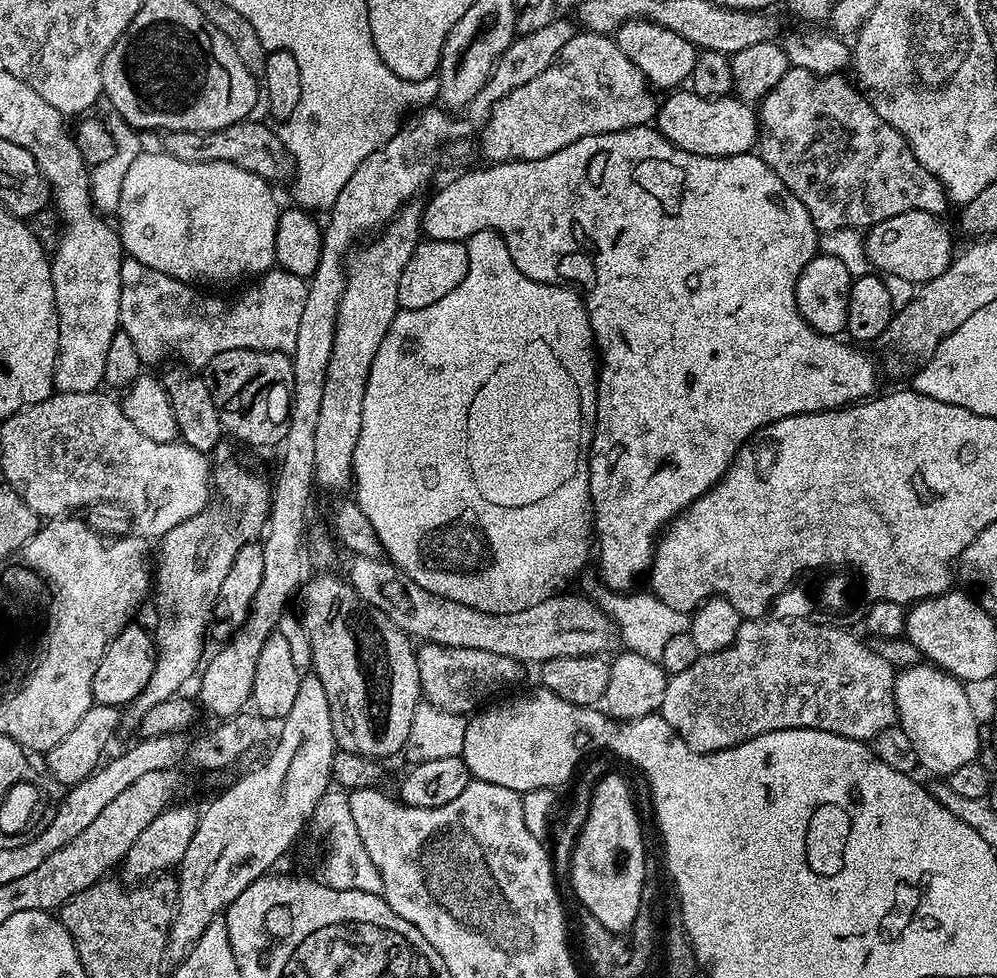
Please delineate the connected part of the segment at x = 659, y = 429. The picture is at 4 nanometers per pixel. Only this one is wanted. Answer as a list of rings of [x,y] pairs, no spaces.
[[[641,126],[638,128],[618,130],[617,132],[607,132],[606,134],[594,134],[586,138],[578,138],[578,142],[570,142],[570,146],[558,150],[558,154],[550,154],[541,160],[492,162],[484,167],[488,168],[476,166],[471,170],[461,171],[459,174],[453,175],[456,177],[454,177],[441,192],[434,193],[432,201],[430,201],[428,205],[426,203],[423,205],[422,222],[420,226],[423,235],[430,240],[457,240],[467,242],[476,232],[487,232],[489,230],[499,232],[510,250],[510,258],[514,258],[514,266],[518,266],[518,270],[522,270],[522,274],[526,274],[526,278],[534,278],[534,282],[542,282],[543,284],[563,284],[576,289],[576,291],[580,293],[580,297],[584,299],[584,308],[588,312],[590,326],[592,327],[594,347],[598,353],[596,425],[592,431],[592,451],[588,454],[586,475],[588,477],[588,485],[590,486],[594,532],[598,537],[598,544],[600,540],[600,576],[604,579],[601,580],[603,587],[610,588],[613,592],[623,593],[627,593],[629,589],[633,587],[632,579],[634,579],[640,571],[643,573],[652,561],[654,545],[661,529],[669,522],[675,520],[685,508],[689,508],[698,497],[709,492],[710,489],[723,478],[726,474],[726,470],[732,465],[732,460],[735,458],[737,450],[741,448],[759,428],[765,428],[767,424],[773,424],[787,416],[797,416],[798,414],[806,414],[807,412],[828,412],[832,408],[847,408],[869,399],[869,397],[877,391],[877,389],[875,390],[876,372],[878,376],[877,361],[873,359],[873,357],[871,360],[866,353],[859,352],[856,348],[851,348],[851,346],[856,347],[851,343],[848,343],[849,345],[843,344],[843,339],[835,336],[827,336],[818,330],[814,330],[802,318],[802,314],[798,310],[798,302],[796,301],[798,278],[802,274],[802,270],[806,270],[806,266],[818,254],[818,233],[814,222],[810,218],[810,214],[806,210],[806,206],[802,206],[802,202],[798,202],[798,198],[794,198],[794,194],[790,194],[790,190],[784,185],[782,178],[778,178],[778,174],[774,174],[774,170],[770,170],[770,166],[766,166],[766,162],[761,160],[759,155],[753,154],[752,152],[743,152],[737,156],[699,156],[698,154],[690,154],[686,150],[682,150],[678,146],[671,144],[662,133],[656,131],[655,127]]]

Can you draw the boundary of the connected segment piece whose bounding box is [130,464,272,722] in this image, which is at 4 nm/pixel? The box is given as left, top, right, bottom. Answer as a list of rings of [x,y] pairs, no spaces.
[[[220,464],[217,468],[215,465],[210,476],[210,484],[214,489],[214,499],[208,507],[197,516],[174,526],[158,540],[160,553],[157,556],[155,553],[154,556],[154,596],[156,592],[156,612],[160,615],[160,621],[157,622],[156,628],[154,627],[158,655],[154,674],[150,674],[150,682],[136,695],[130,705],[131,711],[133,710],[133,721],[136,722],[143,718],[144,712],[177,695],[181,691],[180,687],[192,675],[195,677],[201,671],[202,661],[205,659],[204,635],[209,635],[212,608],[216,605],[218,590],[222,590],[222,581],[230,571],[230,566],[234,566],[238,550],[259,541],[268,522],[268,509],[272,506],[272,489],[269,481],[264,481],[258,473],[251,472],[240,464]]]

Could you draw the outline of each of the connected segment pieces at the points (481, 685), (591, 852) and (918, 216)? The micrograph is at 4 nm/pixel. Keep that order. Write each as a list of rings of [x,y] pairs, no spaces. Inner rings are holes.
[[[427,642],[417,649],[416,661],[423,699],[440,712],[452,713],[455,716],[471,715],[493,699],[494,694],[516,683],[524,671],[522,663],[508,655],[468,647],[442,647],[440,644]]]
[[[600,776],[596,782],[596,788],[592,792],[592,801],[590,802],[590,814],[586,818],[586,826],[582,826],[582,834],[578,838],[578,842],[574,846],[574,854],[572,855],[572,886],[571,891],[576,892],[576,896],[580,899],[580,908],[585,912],[589,912],[594,918],[598,918],[598,922],[602,926],[606,926],[617,934],[624,934],[631,929],[632,924],[635,922],[635,916],[639,910],[639,900],[642,894],[642,886],[645,877],[645,861],[640,861],[644,856],[644,832],[640,829],[640,816],[636,813],[636,804],[632,801],[632,792],[628,789],[628,784],[620,776]]]
[[[910,210],[894,214],[894,218],[886,218],[886,222],[881,224],[872,225],[866,232],[869,265],[877,273],[906,278],[906,282],[917,286],[938,278],[938,274],[947,270],[954,259],[952,236],[940,220],[943,219],[939,215]]]

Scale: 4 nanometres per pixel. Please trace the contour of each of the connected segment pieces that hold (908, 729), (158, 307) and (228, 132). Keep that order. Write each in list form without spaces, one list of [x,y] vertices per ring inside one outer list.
[[[931,662],[911,664],[908,668],[901,668],[896,672],[894,682],[894,702],[896,703],[896,719],[898,726],[910,738],[914,750],[918,754],[918,765],[928,772],[937,772],[937,777],[947,778],[980,755],[980,724],[976,721],[976,712],[972,709],[972,700],[963,683],[955,676],[937,668]]]
[[[125,258],[120,271],[120,331],[130,338],[130,342],[134,342],[134,350],[138,350],[138,358],[144,366],[160,364],[167,356],[177,356],[180,359],[177,361],[193,370],[200,370],[207,366],[214,354],[239,348],[291,354],[298,342],[302,309],[308,301],[308,280],[276,266],[271,272],[253,279],[249,284],[252,285],[229,300],[224,296],[207,296],[204,293],[207,291],[189,284],[187,280],[167,276],[162,274],[162,270],[154,270],[154,266]]]
[[[249,118],[242,123],[235,123],[234,126],[212,132],[164,132],[162,148],[182,162],[230,162],[244,170],[250,170],[250,174],[258,174],[263,180],[277,182],[276,180],[282,179],[284,175],[285,177],[289,175],[289,165],[284,163],[275,131],[254,121],[255,119]]]

